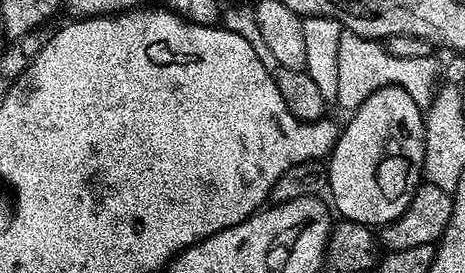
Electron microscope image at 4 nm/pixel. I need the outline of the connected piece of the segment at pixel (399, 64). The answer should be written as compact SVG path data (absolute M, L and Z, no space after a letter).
M351 34L341 35L338 42L338 94L335 103L348 108L347 110L355 110L380 88L404 88L421 110L427 110L436 96L440 79L440 62L435 55L418 58L394 57L383 43Z

